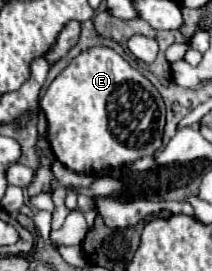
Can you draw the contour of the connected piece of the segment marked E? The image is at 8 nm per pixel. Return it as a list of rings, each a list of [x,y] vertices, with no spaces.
[[[96,46],[76,56],[46,88],[40,108],[48,120],[46,138],[56,160],[78,174],[96,174],[104,168],[122,168],[138,158],[154,156],[162,146],[166,110],[160,92],[122,56],[106,46]]]

